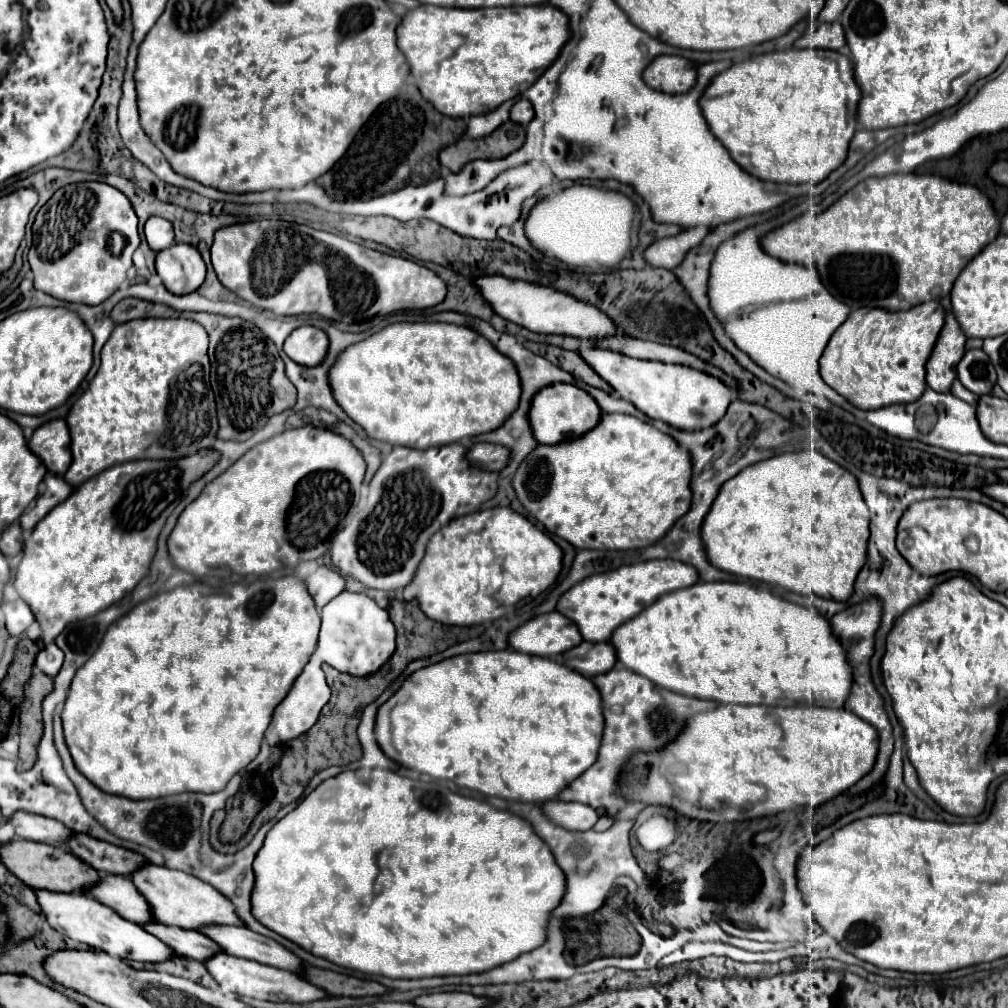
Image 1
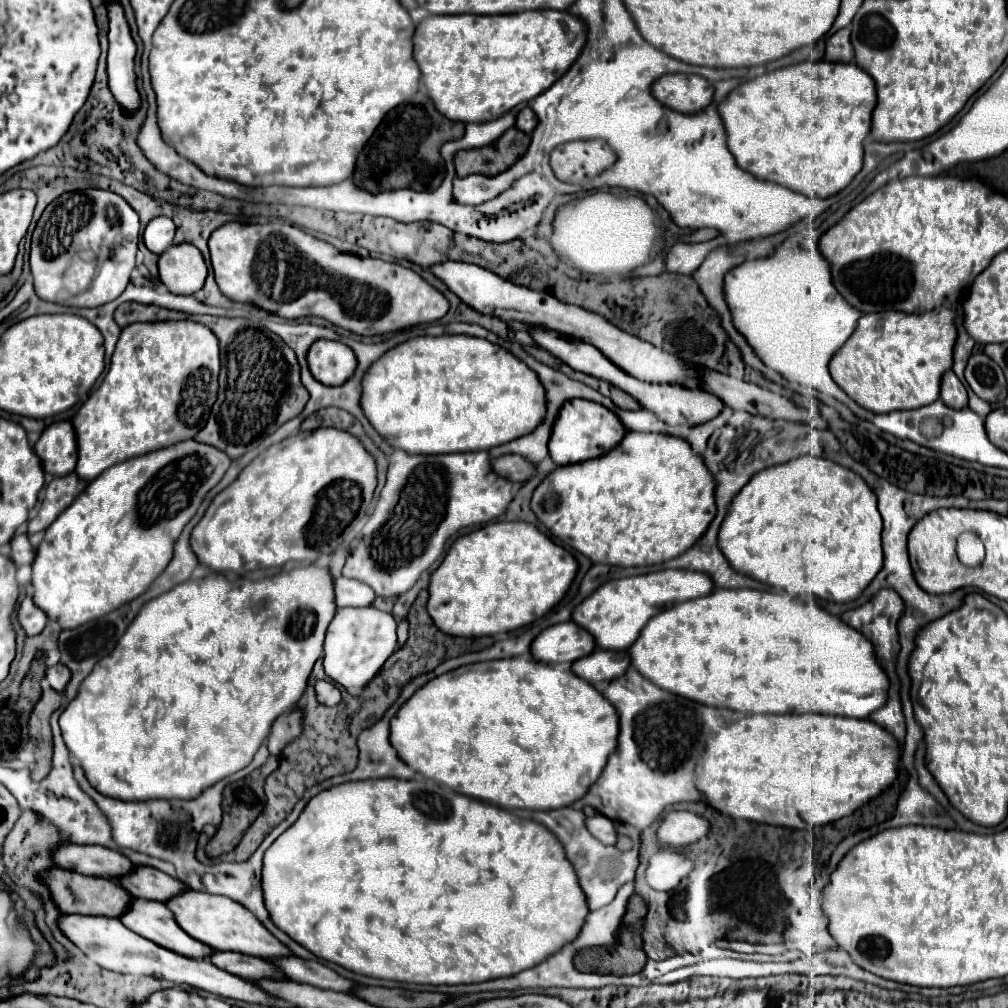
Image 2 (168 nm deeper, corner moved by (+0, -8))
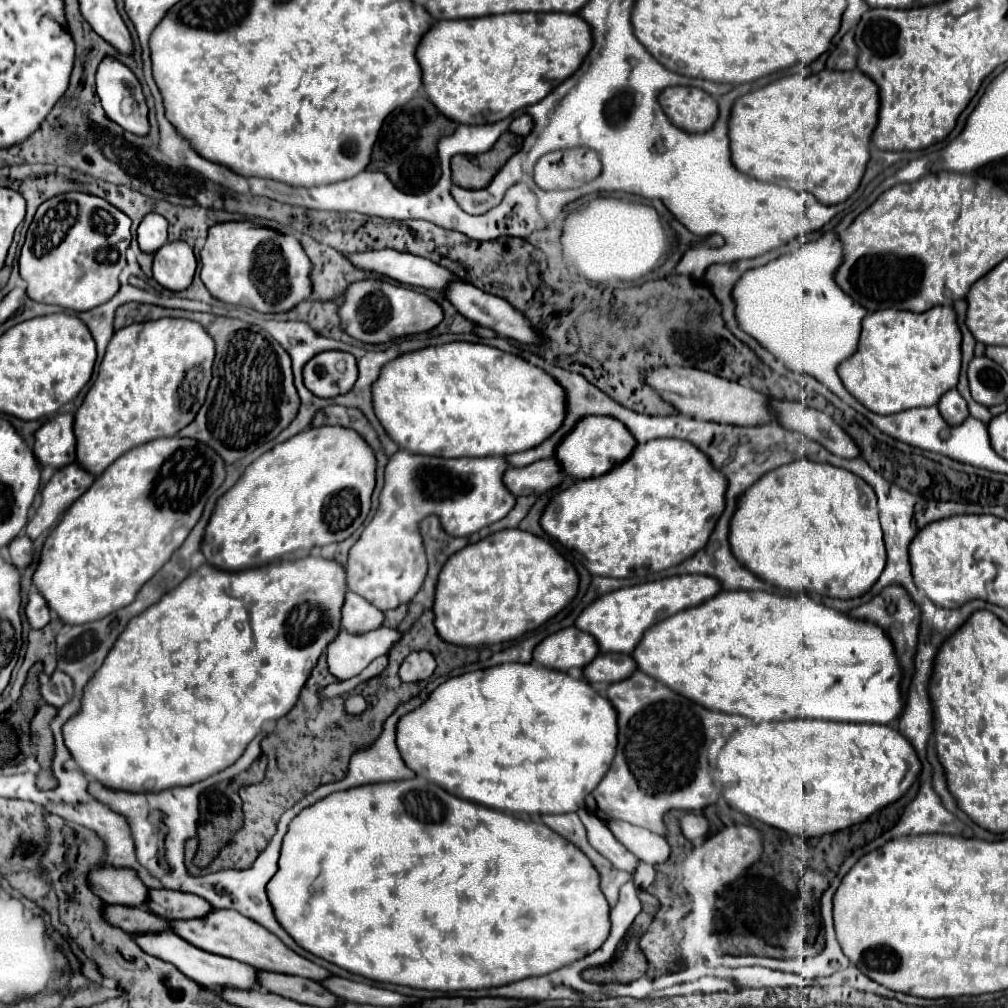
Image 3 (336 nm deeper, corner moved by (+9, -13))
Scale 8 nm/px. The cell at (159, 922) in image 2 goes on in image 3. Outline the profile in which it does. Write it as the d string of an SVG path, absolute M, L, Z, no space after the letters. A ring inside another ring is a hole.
M174 931L158 933L158 937L138 937L138 933L134 933L130 937L144 953L150 953L152 957L160 957L166 963L172 963L178 971L182 971L186 977L190 977L192 981L196 981L198 985L202 985L206 989L218 989L218 987L254 989L254 987L258 987L254 967L250 967L246 963L240 963L240 961L234 961L234 959L228 959L228 957L222 957L222 955L202 951L202 949L186 943L184 939L180 939Z

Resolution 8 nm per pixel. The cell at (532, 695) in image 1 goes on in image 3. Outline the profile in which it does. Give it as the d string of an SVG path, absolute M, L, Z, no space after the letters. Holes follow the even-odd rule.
M502 663L502 665L494 665L488 669L478 669L478 671L470 671L458 677L452 677L448 681L444 681L442 685L438 685L428 701L424 701L420 707L416 707L414 711L406 713L400 721L398 721L398 733L396 733L396 745L398 751L402 753L402 759L406 761L406 765L416 773L422 775L424 779L440 785L444 791L458 795L460 799L468 799L472 803L480 803L484 807L490 809L498 809L498 811L506 811L506 813L530 813L530 815L544 815L544 813L572 813L578 811L580 807L584 807L584 797L588 793L594 791L594 787L600 783L600 779L604 777L604 773L608 771L614 753L616 753L616 709L612 707L612 703L598 695L592 685L588 685L584 679L572 679L570 675L562 673L562 671L554 671L554 669L546 669L534 663Z

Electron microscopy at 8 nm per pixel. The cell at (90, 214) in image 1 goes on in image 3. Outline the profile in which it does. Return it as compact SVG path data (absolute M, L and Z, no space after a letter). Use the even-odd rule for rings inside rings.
M62 193L44 201L28 227L18 261L20 275L28 283L28 297L72 311L90 311L110 301L120 287L118 275L126 265L130 239L130 217L118 213L114 205L100 197L88 193ZM96 215L98 231L94 225Z

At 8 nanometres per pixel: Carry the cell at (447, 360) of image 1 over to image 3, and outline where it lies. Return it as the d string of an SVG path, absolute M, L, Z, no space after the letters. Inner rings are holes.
M454 341L454 343L444 343L444 345L436 345L436 347L426 347L426 349L402 353L396 359L392 359L390 363L386 363L380 371L380 377L372 383L372 405L374 405L374 413L378 413L380 425L386 429L388 437L400 449L406 449L410 453L438 455L438 457L446 457L446 459L484 457L484 455L502 455L504 457L508 453L518 453L518 451L526 451L526 449L540 445L546 437L550 437L550 433L554 433L562 425L562 419L564 419L564 389L548 373L544 373L542 369L522 361L520 357L514 357L510 353L496 349L496 347L488 347L488 345L480 345L480 343Z

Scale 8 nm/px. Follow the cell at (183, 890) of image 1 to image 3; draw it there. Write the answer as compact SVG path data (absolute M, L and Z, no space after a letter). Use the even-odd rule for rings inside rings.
M214 909L214 913L208 913L206 917L200 917L198 921L170 921L170 925L174 925L174 933L178 937L186 939L188 943L196 945L198 949L210 951L214 955L238 959L238 961L248 963L248 965L262 969L262 971L298 975L298 977L306 977L312 981L322 981L322 979L330 977L330 973L326 969L322 969L320 965L296 955L276 935L272 935L270 931L266 931L256 921L252 921L252 919L240 915L238 911L232 911L232 909Z

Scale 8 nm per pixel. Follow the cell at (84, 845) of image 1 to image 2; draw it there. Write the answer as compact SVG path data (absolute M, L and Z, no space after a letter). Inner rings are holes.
M143 866L135 868L135 876L129 876L127 880L119 880L119 882L123 888L131 892L131 896L143 900L155 900L163 904L189 890L189 886L183 884L181 880L171 878L155 868L143 868Z

